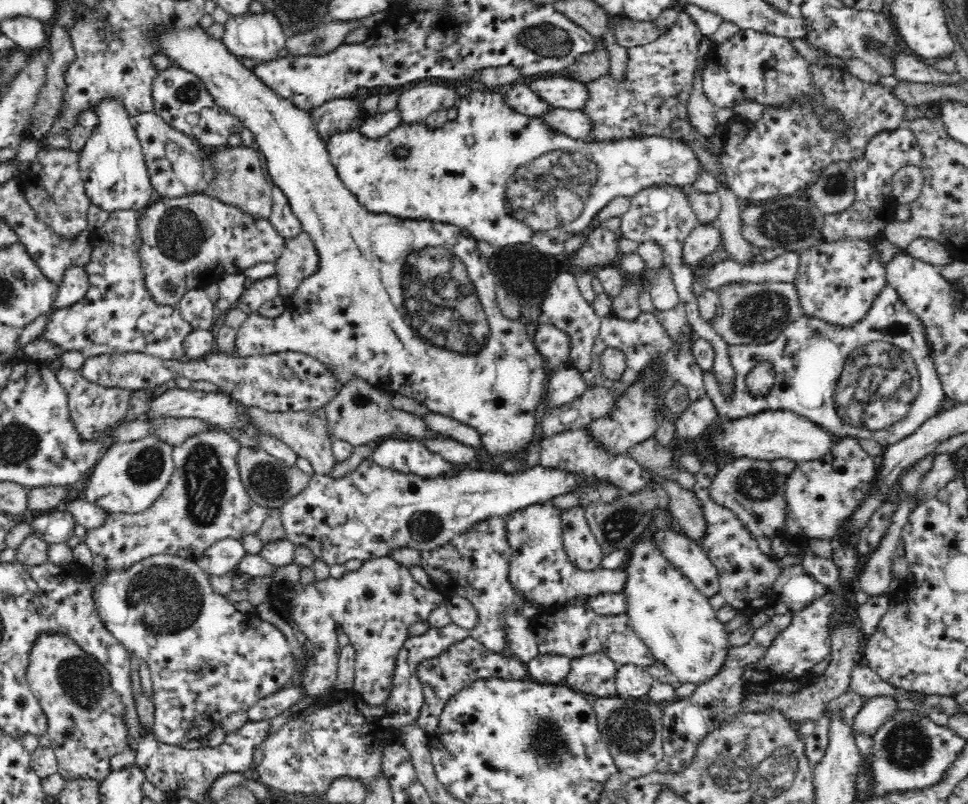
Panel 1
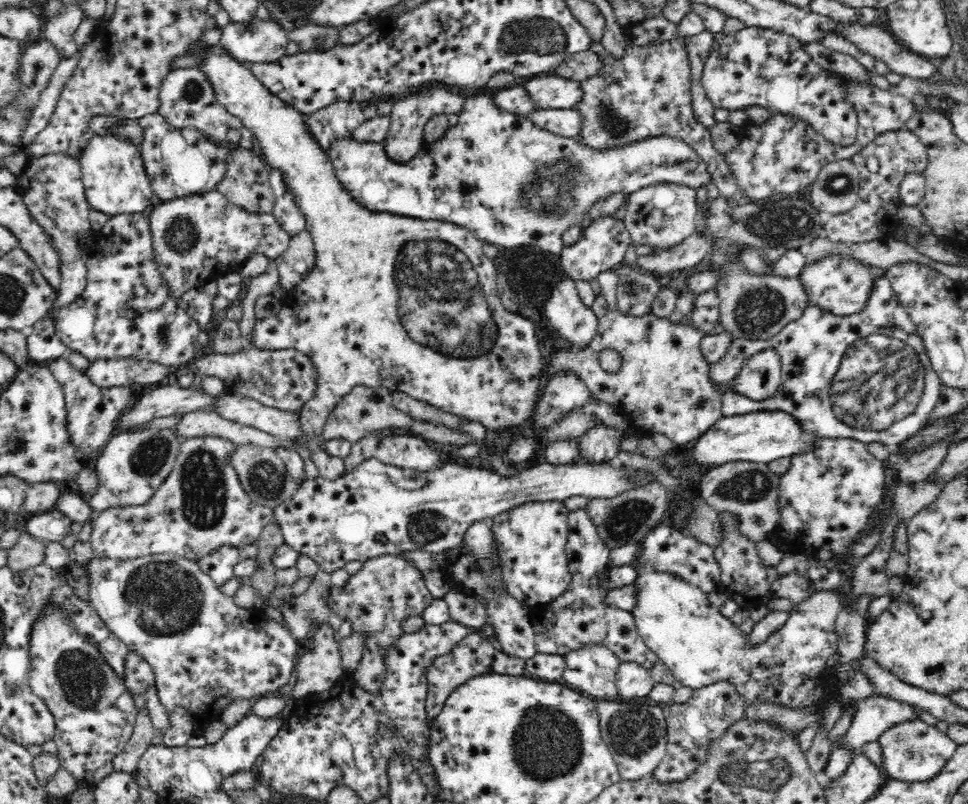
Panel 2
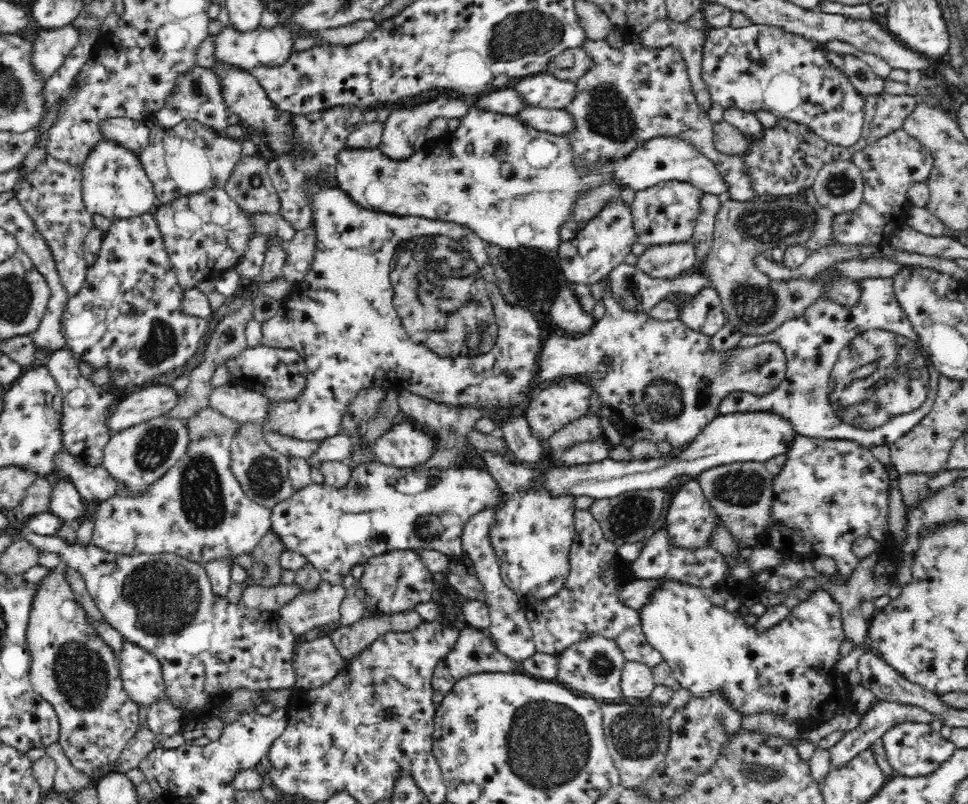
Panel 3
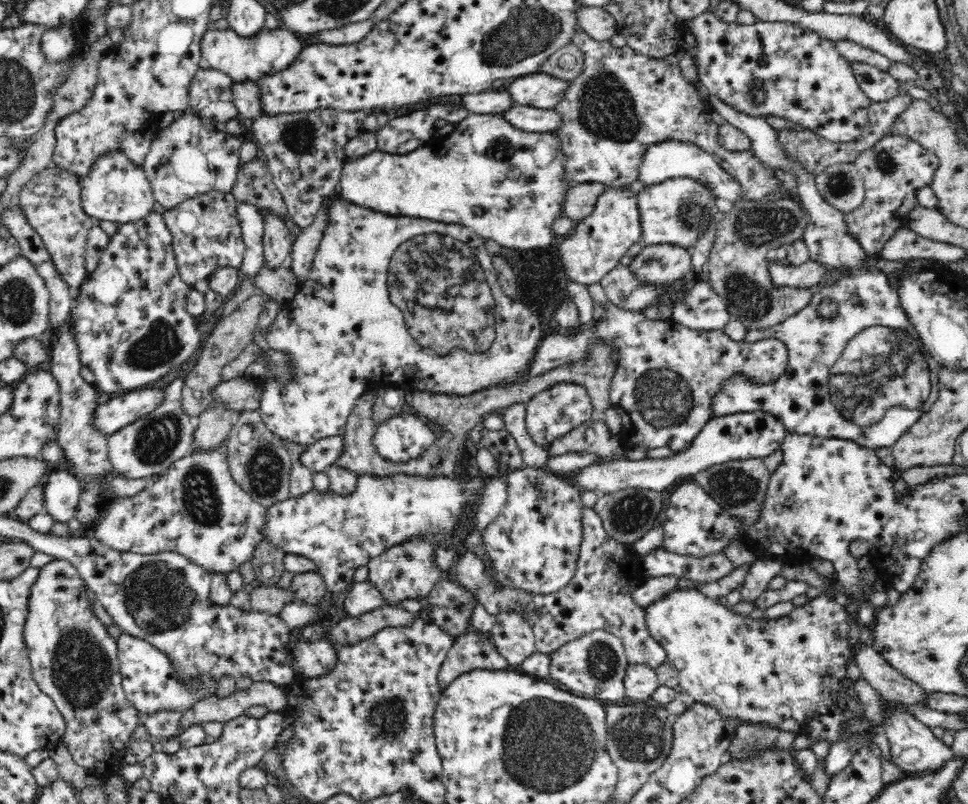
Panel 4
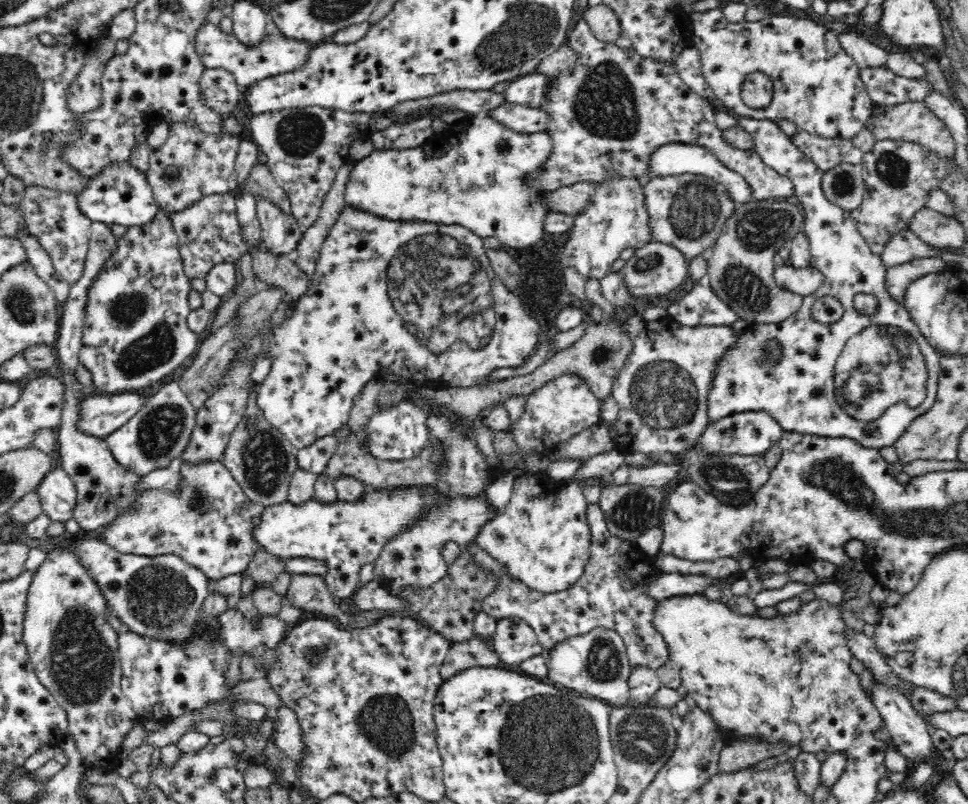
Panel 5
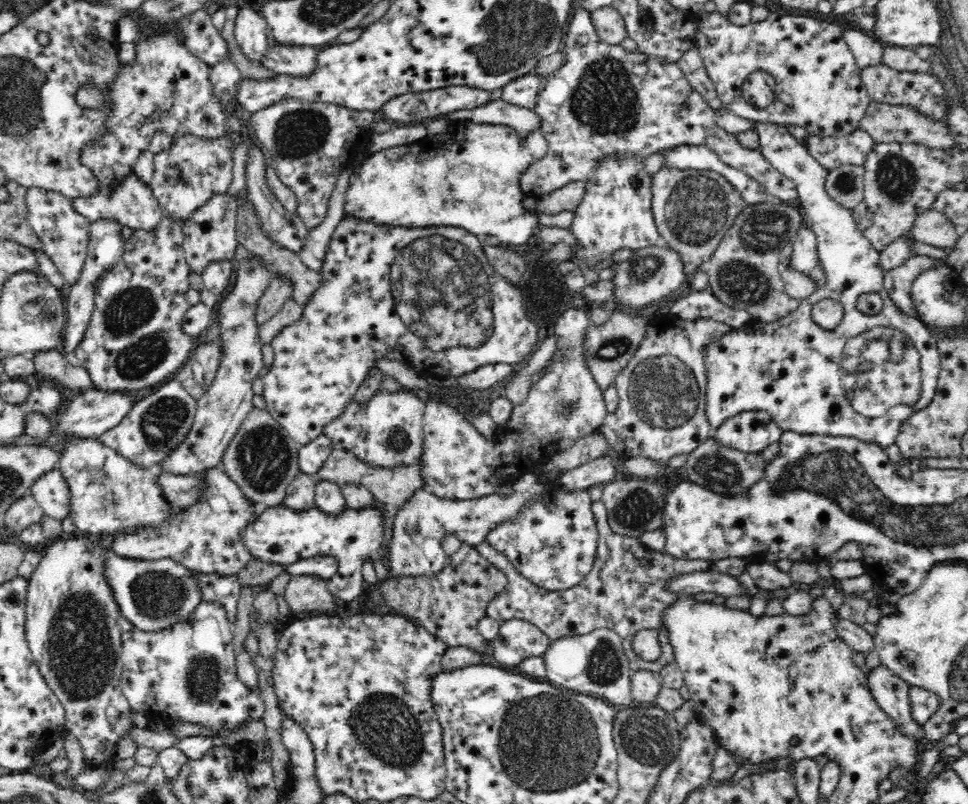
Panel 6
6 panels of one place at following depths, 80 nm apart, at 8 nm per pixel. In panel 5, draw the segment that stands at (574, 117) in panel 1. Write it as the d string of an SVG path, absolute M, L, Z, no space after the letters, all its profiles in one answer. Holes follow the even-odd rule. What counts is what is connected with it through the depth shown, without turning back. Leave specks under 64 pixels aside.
M506 102L501 107L491 110L489 115L508 128L524 134L546 132L551 117L541 108L532 108L511 102Z

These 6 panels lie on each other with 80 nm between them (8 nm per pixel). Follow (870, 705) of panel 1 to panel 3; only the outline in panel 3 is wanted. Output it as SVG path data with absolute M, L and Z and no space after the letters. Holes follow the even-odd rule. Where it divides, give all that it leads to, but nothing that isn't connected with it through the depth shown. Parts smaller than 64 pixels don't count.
M879 700L875 702L873 706L869 708L866 713L860 713L861 722L849 732L845 732L844 737L834 747L829 748L831 755L831 766L834 770L838 770L840 767L847 767L850 765L851 760L858 754L861 754L864 750L869 750L871 746L879 742L884 734L898 724L902 722L920 722L930 723L934 718L930 712L924 710L924 708L918 705L910 705L898 703L895 701Z

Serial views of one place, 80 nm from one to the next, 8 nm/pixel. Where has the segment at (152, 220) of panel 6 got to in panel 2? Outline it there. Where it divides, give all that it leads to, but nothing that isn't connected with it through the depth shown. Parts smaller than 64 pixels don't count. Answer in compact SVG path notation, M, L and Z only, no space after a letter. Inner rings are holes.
M111 132L93 135L79 158L81 181L91 208L109 215L147 213L154 196L139 147L129 138Z

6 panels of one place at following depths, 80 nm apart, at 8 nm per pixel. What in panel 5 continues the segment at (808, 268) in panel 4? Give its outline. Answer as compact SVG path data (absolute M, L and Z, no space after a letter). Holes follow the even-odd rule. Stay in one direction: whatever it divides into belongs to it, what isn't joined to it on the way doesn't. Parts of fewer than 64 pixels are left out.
M786 263L780 267L774 267L773 276L780 287L800 294L802 297L813 294L823 281L822 273L812 264L810 267L798 269Z

